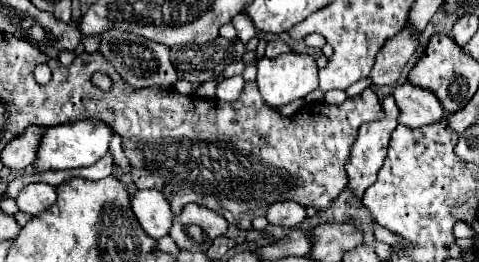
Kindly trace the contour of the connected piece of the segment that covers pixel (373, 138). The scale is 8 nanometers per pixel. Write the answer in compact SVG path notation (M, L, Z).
M393 95L383 99L385 117L375 123L363 123L359 127L359 137L351 147L351 159L345 165L349 175L349 187L357 197L363 197L365 189L377 181L377 173L387 157L387 145L393 129L397 127L399 107Z

